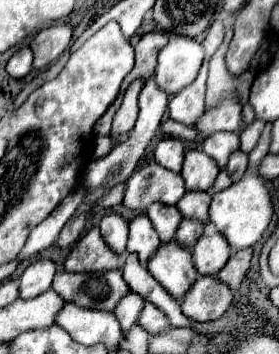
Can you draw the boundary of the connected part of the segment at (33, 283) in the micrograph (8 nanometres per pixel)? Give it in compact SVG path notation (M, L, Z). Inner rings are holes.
M50 259L32 261L20 277L20 297L30 299L30 297L44 293L52 283L54 273L56 273L54 261L50 261Z

